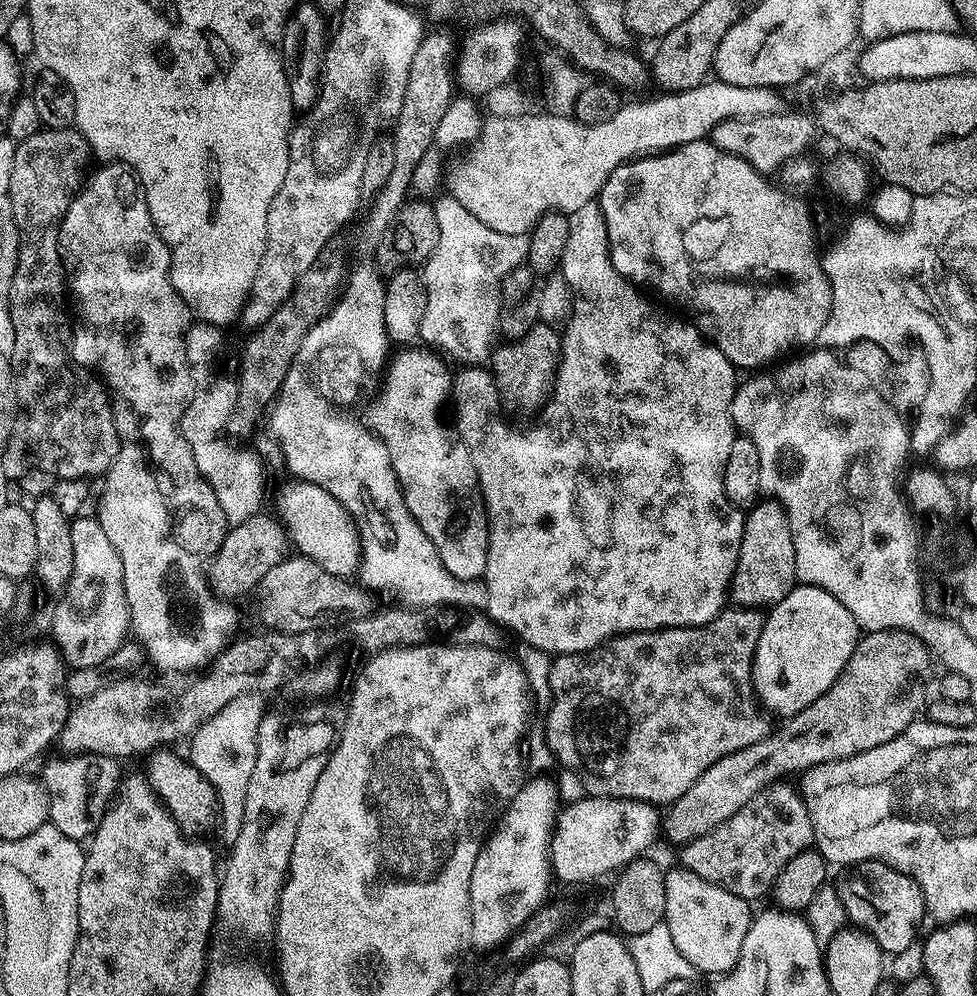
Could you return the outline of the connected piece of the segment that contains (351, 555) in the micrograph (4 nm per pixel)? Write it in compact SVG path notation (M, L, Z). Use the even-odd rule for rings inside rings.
M293 479L276 496L275 515L284 526L291 547L299 555L312 559L323 570L340 577L352 578L360 567L360 536L352 516L322 486ZM296 547L296 548L295 548Z

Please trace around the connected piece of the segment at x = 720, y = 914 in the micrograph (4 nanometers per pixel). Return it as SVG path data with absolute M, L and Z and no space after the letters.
M676 866L674 870L665 871L666 910L664 924L669 928L669 935L674 938L674 946L682 950L682 958L696 967L697 973L716 972L723 974L730 971L738 962L738 954L742 954L742 941L746 938L746 930L750 930L754 908L749 901L738 898L738 894L730 894L730 890L722 890L722 886L714 886L693 872L685 872Z

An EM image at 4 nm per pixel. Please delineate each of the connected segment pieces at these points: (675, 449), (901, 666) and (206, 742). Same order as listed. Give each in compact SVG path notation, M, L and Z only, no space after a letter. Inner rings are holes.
M596 200L578 206L578 210L570 213L568 221L570 238L566 238L559 271L572 291L572 314L566 321L568 329L562 332L556 383L539 409L536 424L529 428L512 428L500 409L502 397L496 390L496 377L487 367L461 367L461 372L453 375L450 393L450 404L456 407L454 430L470 450L480 492L484 495L484 508L488 511L488 558L482 577L484 592L488 595L486 616L496 626L505 624L518 639L529 644L529 649L562 656L571 652L589 652L605 640L626 632L658 632L661 628L696 628L700 624L709 624L724 611L729 599L732 576L740 557L745 518L745 513L727 497L724 485L727 459L738 435L738 429L732 423L732 403L738 387L736 365L729 362L726 354L722 354L722 350L718 350L718 346L695 324L655 308L637 285L614 270L612 255L608 253L606 222Z
M893 630L891 632L870 632L861 635L856 642L854 654L846 662L842 674L806 710L796 713L795 716L787 717L783 721L784 726L776 733L770 734L762 742L756 742L754 746L748 746L746 750L738 750L734 754L726 754L726 758L718 758L710 770L706 770L678 798L673 804L667 805L665 814L662 816L662 836L675 846L689 844L694 838L702 838L710 834L722 822L726 822L750 798L754 798L764 788L777 783L781 778L788 778L791 772L803 774L808 769L819 764L829 764L835 760L845 760L854 754L862 754L866 750L874 750L874 746L882 746L890 742L900 732L911 726L912 721L921 715L925 707L924 700L924 671L928 668L930 661L930 649L912 632Z
M258 692L238 694L229 704L222 706L214 718L210 718L201 728L193 732L190 737L187 759L195 768L208 779L210 786L216 791L216 803L218 805L218 820L221 820L220 828L224 831L225 841L231 842L238 838L238 830L242 830L242 814L246 810L246 786L250 786L250 774L254 774L254 762L256 761L256 739L258 738L258 726L260 719L265 714L265 697Z

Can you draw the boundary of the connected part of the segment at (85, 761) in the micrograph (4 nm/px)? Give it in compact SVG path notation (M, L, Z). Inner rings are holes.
M59 754L44 764L42 781L49 796L50 823L71 840L87 841L102 822L122 779L121 761L115 756Z

